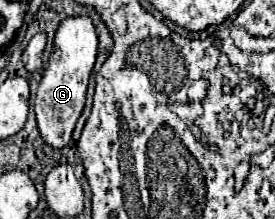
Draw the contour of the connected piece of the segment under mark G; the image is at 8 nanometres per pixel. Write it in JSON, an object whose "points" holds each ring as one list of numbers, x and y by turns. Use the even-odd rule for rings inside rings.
{"points":[[88,16,66,18,56,32,50,64,40,80,36,100,34,100,34,112,36,112,40,136,54,150,64,148,70,142,72,130,86,104,86,88,88,88,90,72,96,62,96,54,98,54,98,36,96,36,96,28,92,26,92,20]]}

